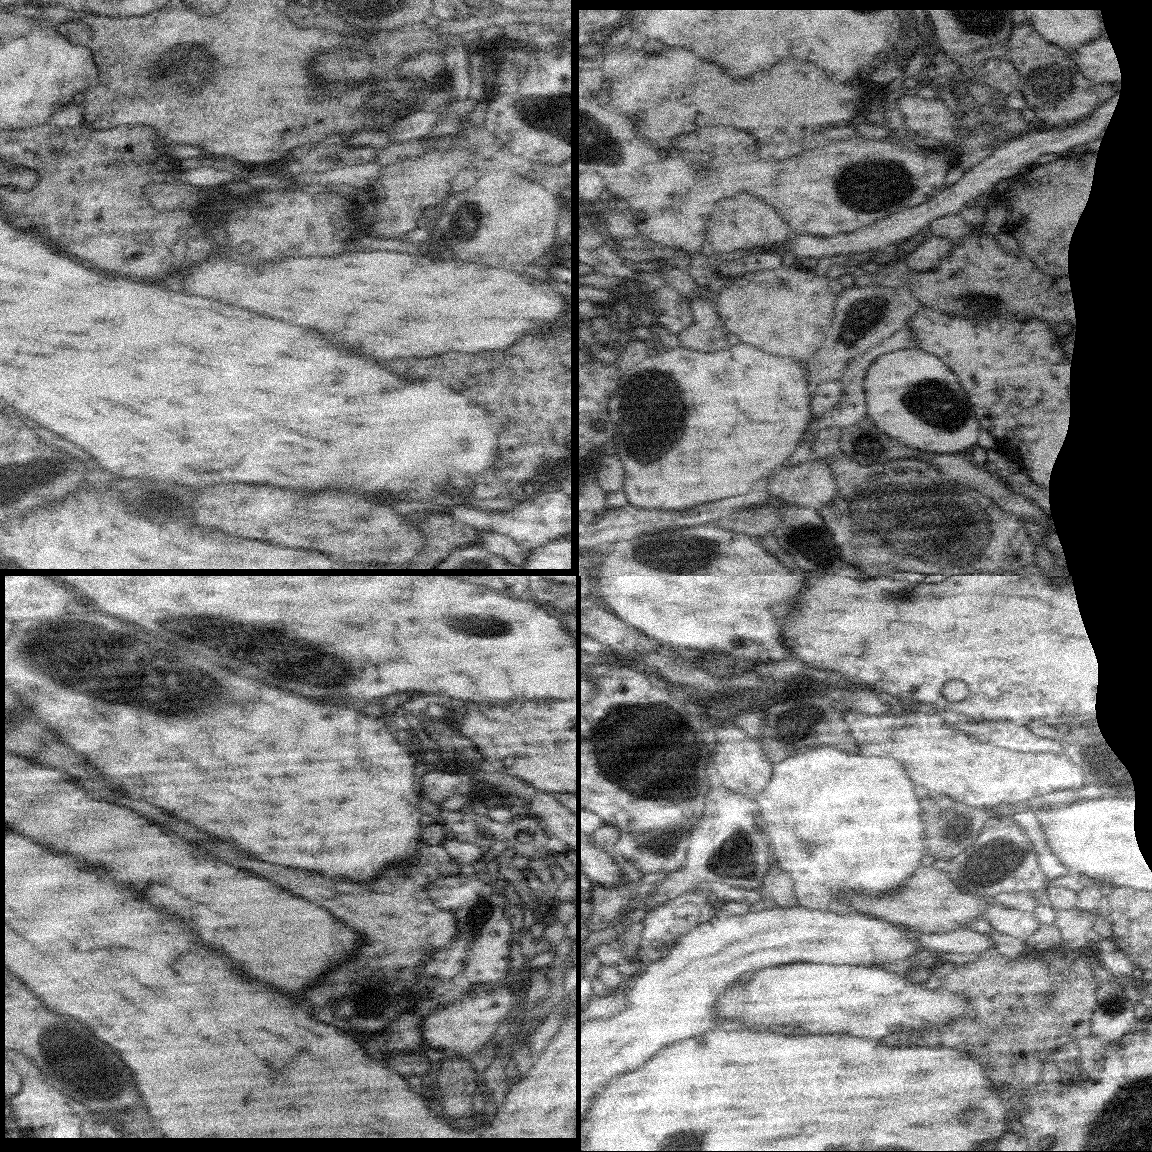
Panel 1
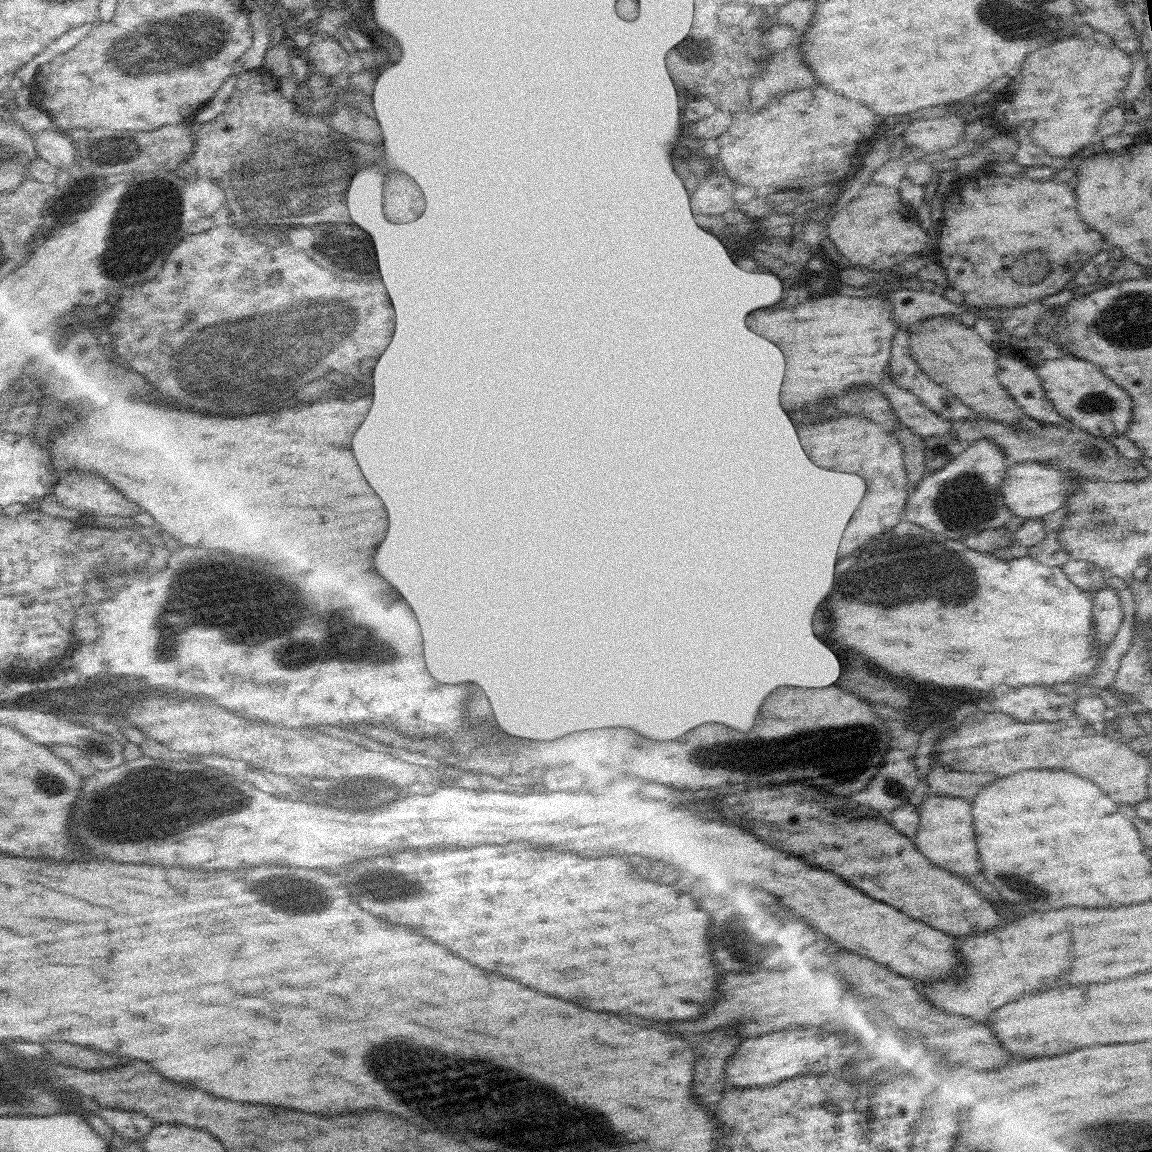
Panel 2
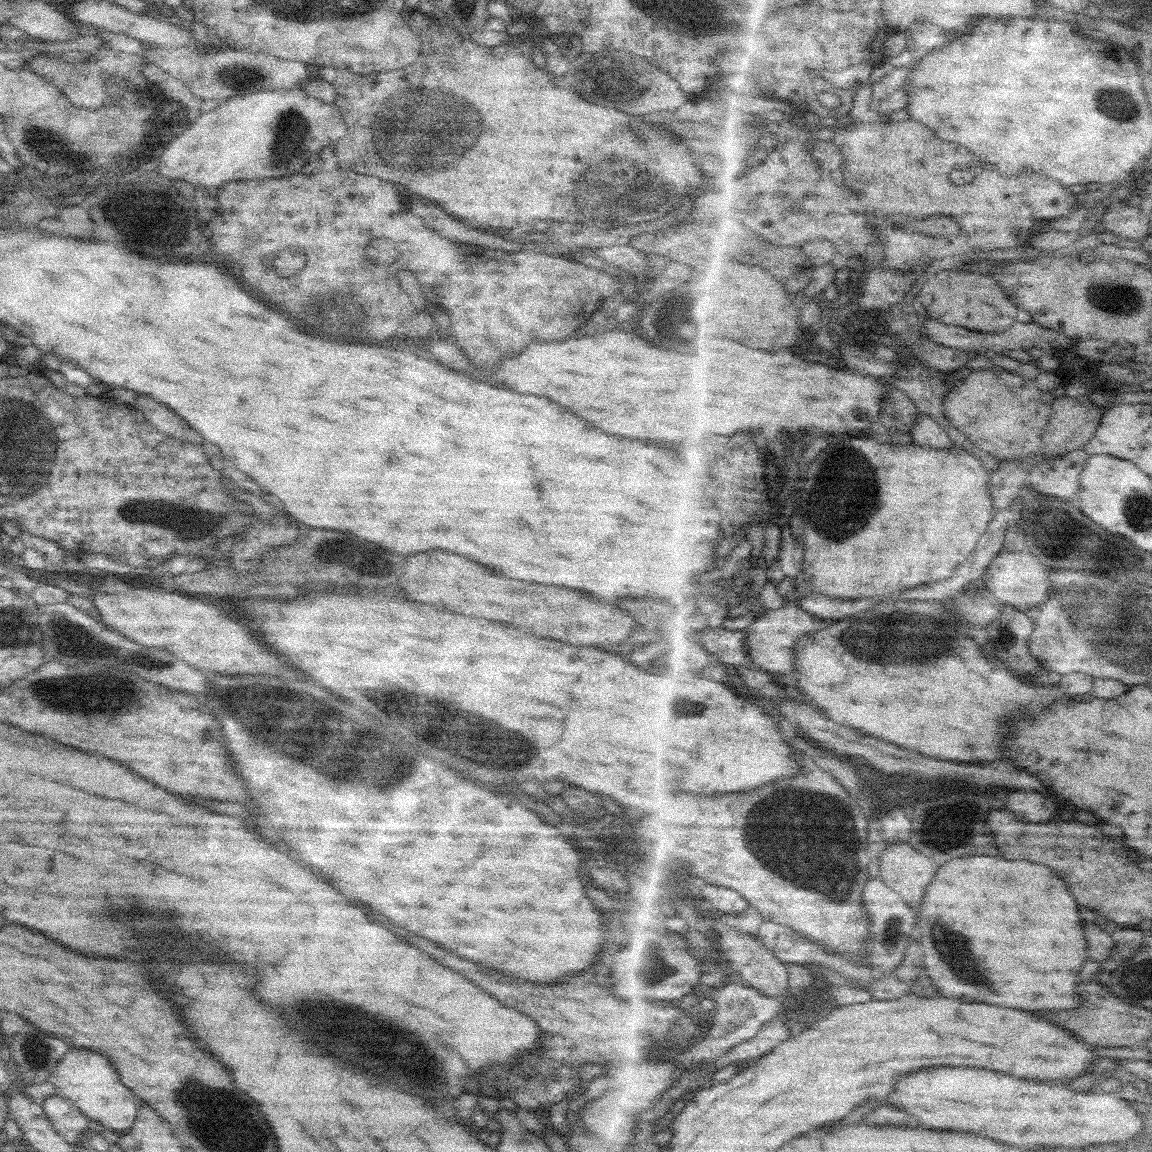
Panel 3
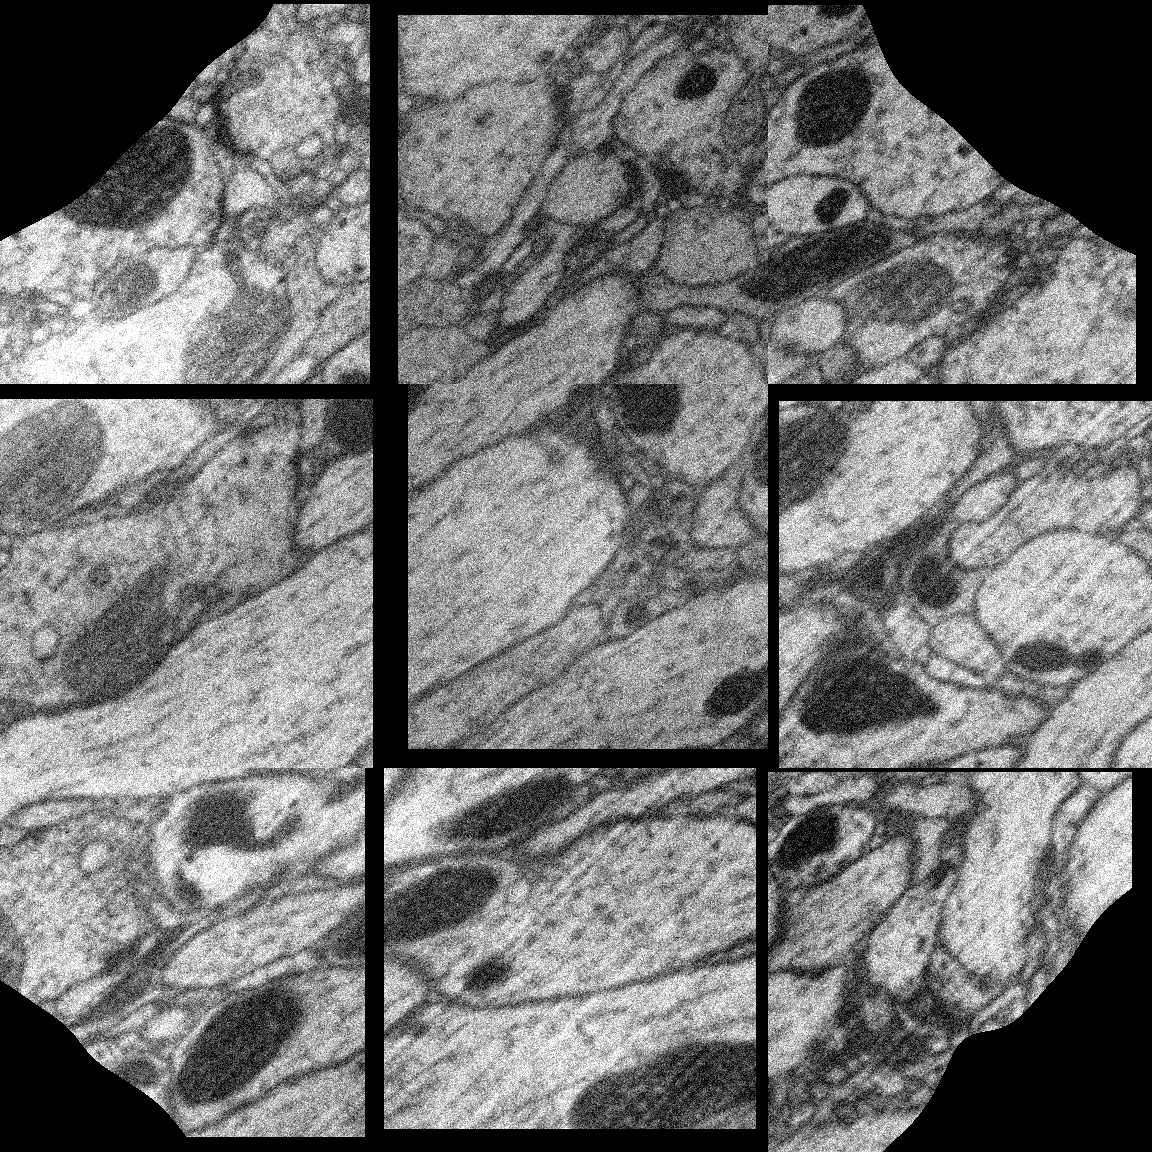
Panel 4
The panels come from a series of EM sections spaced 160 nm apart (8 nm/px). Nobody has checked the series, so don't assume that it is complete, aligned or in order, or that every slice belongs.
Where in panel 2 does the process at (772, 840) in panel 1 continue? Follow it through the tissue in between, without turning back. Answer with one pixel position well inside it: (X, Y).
(1044, 824)

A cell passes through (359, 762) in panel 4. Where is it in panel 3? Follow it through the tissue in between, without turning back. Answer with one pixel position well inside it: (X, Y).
(571, 615)

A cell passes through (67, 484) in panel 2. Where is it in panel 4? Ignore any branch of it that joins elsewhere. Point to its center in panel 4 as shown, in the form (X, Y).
(46, 814)

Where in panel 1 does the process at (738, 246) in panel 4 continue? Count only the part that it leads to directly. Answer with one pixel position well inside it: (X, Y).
(786, 312)

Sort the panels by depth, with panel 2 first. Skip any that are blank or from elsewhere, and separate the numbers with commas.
2, 4, 3, 1

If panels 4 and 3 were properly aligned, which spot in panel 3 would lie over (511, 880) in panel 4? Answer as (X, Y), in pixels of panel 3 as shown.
(419, 790)

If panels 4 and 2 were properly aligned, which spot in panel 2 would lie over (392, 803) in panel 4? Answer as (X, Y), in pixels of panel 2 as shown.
(380, 689)

